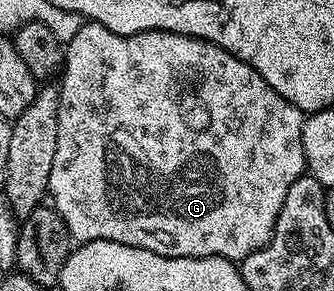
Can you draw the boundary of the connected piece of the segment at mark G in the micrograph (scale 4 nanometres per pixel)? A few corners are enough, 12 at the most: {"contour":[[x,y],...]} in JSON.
{"contour":[[85,21],[48,194],[77,243],[239,264],[303,110],[201,38]]}

